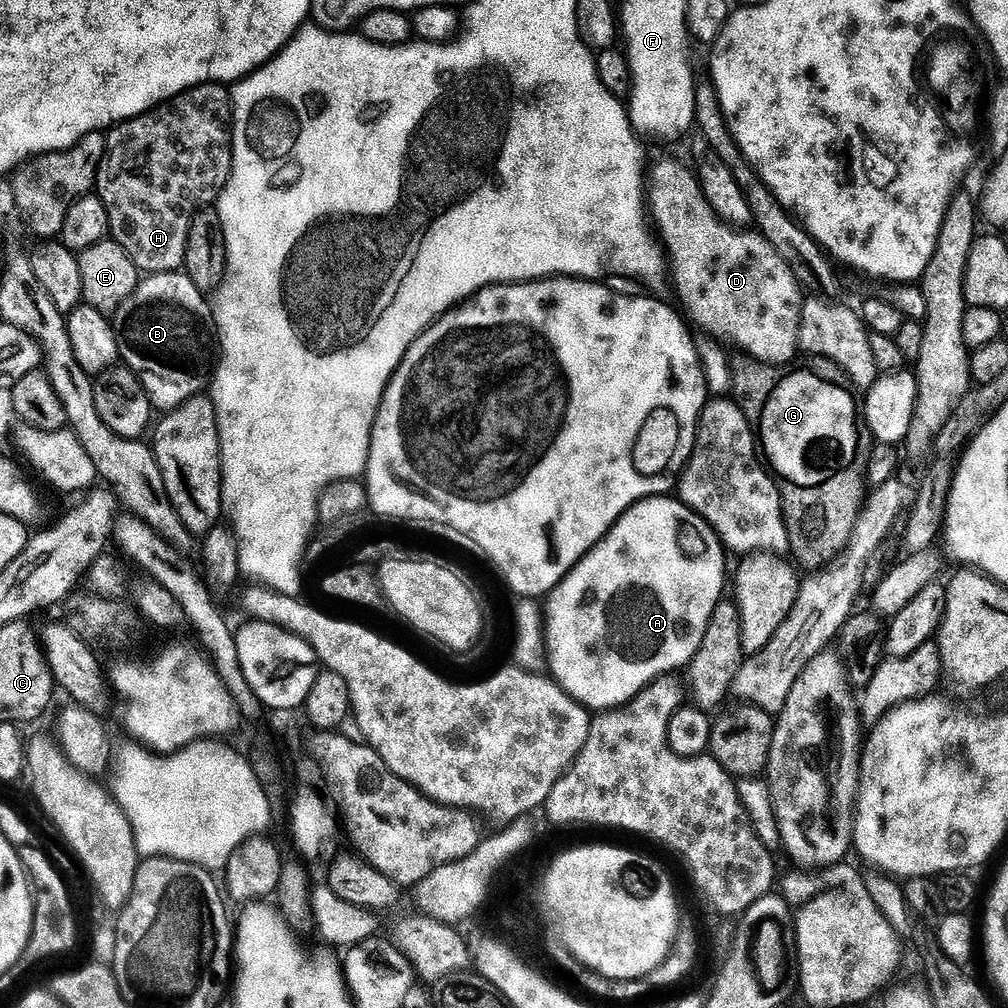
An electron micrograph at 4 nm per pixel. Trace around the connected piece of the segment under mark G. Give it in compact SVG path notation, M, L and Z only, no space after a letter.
M809 370L781 375L777 388L765 404L758 427L759 447L777 477L788 476L798 484L816 484L821 480L820 474L806 465L808 445L834 436L832 424L848 424L852 420L850 411L834 410L831 388L830 382L816 378Z

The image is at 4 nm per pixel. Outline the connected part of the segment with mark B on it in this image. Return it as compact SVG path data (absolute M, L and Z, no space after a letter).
M183 271L145 275L130 298L126 298L126 302L122 302L122 306L111 313L110 323L114 330L114 342L118 342L120 360L140 377L140 384L148 391L153 409L177 408L191 396L199 396L209 387L214 356L208 353L208 344L200 336L206 335L208 328L210 332L213 327L214 308L209 297L200 292L198 286Z

